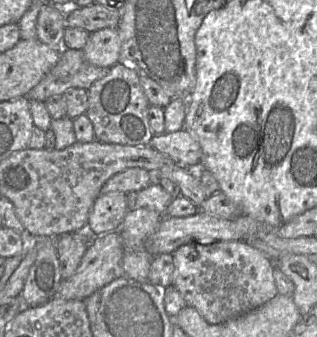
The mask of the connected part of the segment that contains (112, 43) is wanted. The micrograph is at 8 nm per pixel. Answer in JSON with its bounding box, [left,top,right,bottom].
[82,27,120,68]

